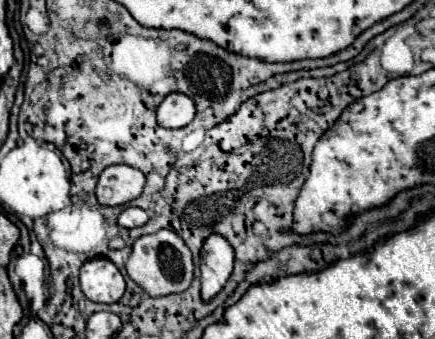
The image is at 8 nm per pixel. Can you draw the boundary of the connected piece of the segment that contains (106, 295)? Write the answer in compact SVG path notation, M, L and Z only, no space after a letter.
M108 258L88 260L80 268L80 286L86 298L104 304L118 302L126 288L120 270Z

